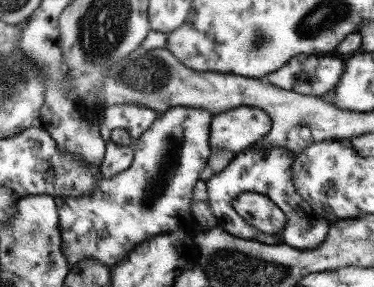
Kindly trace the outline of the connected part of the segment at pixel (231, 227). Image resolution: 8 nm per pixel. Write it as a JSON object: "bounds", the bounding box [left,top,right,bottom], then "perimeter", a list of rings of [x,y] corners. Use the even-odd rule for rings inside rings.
{"bounds":[206,145,330,250],"perimeter":[[[259,145],[235,152],[229,164],[206,181],[209,207],[221,228],[239,239],[255,240],[263,244],[286,244],[299,250],[311,250],[319,246],[328,237],[330,223],[318,218],[313,208],[297,193],[291,181],[291,164],[291,151],[285,147],[267,149]],[[243,192],[257,192],[269,197],[286,216],[285,228],[280,233],[269,235],[245,223],[232,206],[233,200]]]}

